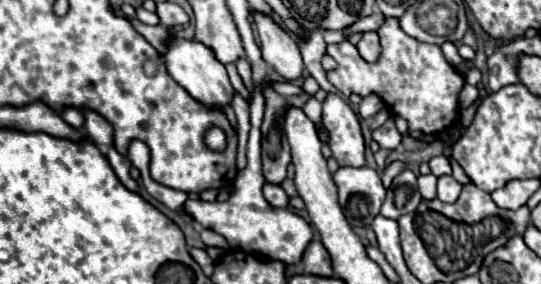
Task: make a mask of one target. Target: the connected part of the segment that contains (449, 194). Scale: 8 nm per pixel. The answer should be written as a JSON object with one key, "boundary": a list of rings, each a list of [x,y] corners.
{"boundary":[[[439,177],[439,183],[437,183],[437,199],[445,201],[445,203],[455,203],[459,199],[459,193],[461,193],[461,185],[453,179],[453,177]]]}

